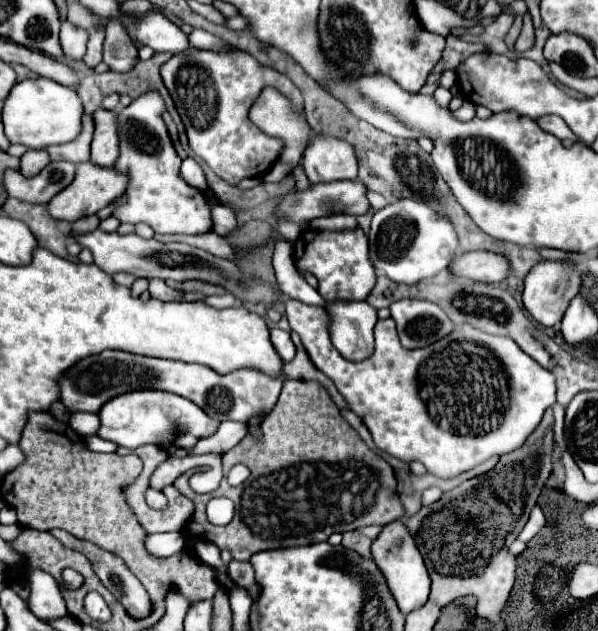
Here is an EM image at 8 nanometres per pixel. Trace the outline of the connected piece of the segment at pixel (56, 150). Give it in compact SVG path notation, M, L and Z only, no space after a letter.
M85 116L81 132L75 140L71 140L67 144L49 146L47 152L49 152L51 160L69 160L73 164L87 162L89 160L89 142L91 142L91 138L93 138L93 118Z

